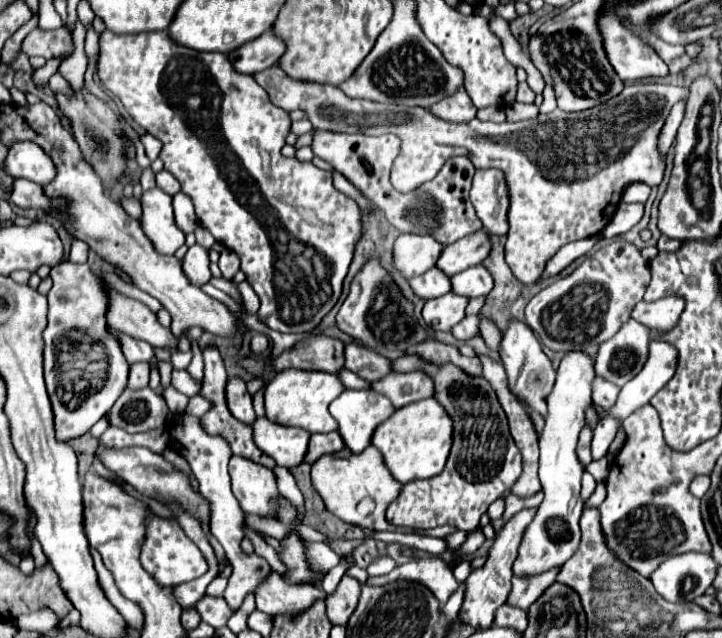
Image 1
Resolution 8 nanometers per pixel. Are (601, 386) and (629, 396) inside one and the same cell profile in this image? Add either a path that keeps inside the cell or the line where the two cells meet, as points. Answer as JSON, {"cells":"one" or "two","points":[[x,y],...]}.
{"cells":"two","points":[[592,403],[598,404],[599,406],[604,407],[604,409],[610,409],[610,407],[614,405],[614,403],[617,401],[620,392],[620,387]]}

